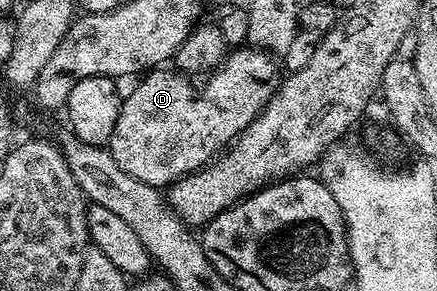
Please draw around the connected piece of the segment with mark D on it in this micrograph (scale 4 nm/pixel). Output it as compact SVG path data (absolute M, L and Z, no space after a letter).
M239 46L228 51L218 68L206 77L207 84L200 88L191 85L192 77L178 70L151 70L131 93L126 93L120 106L120 117L109 143L109 151L117 166L125 174L133 174L141 182L160 190L166 189L189 172L197 172L207 167L224 150L235 143L235 139L247 129L249 122L261 114L271 95L281 83L280 65L270 52L254 46Z

